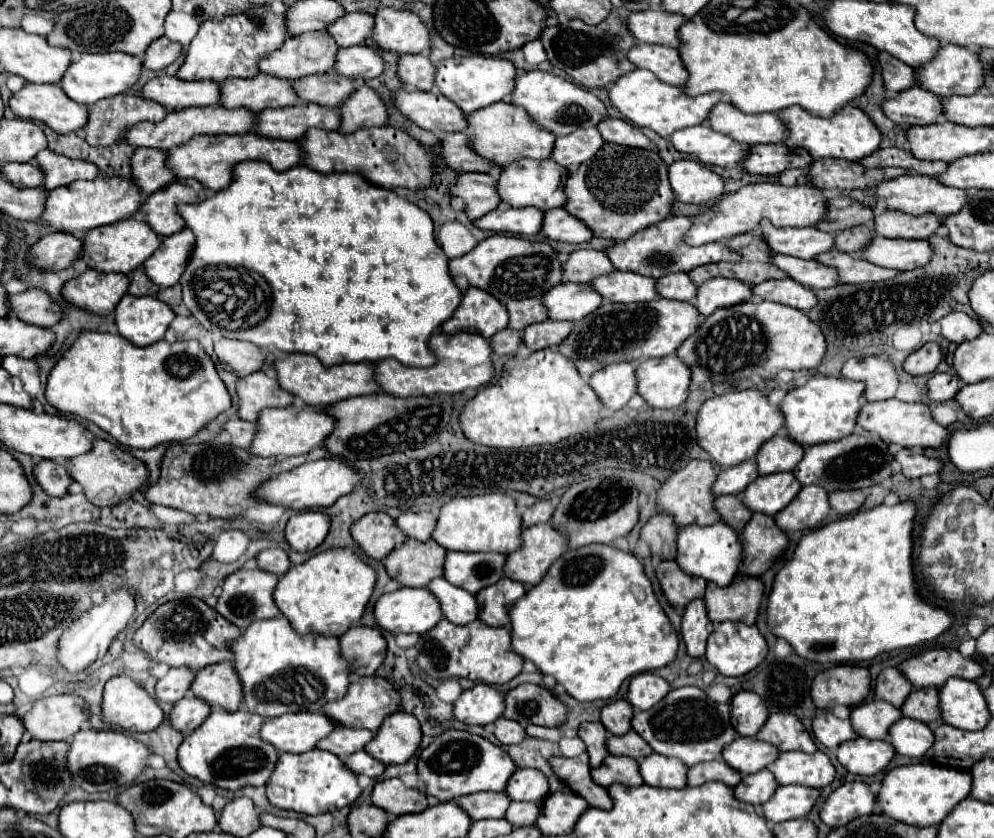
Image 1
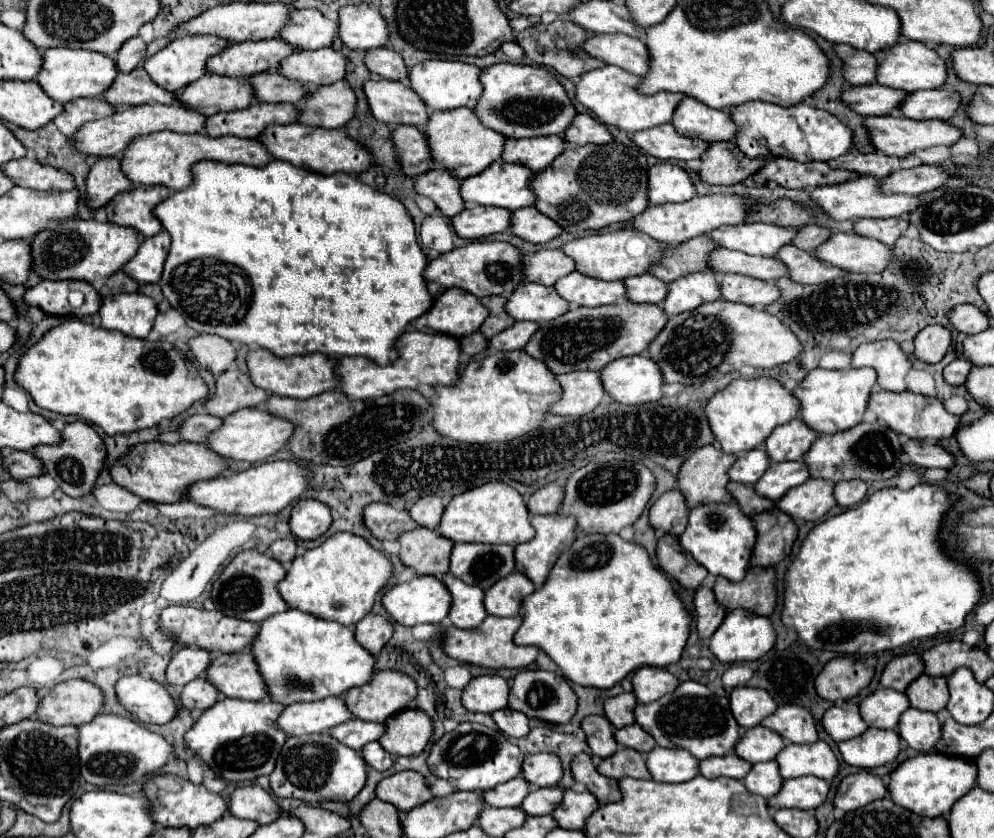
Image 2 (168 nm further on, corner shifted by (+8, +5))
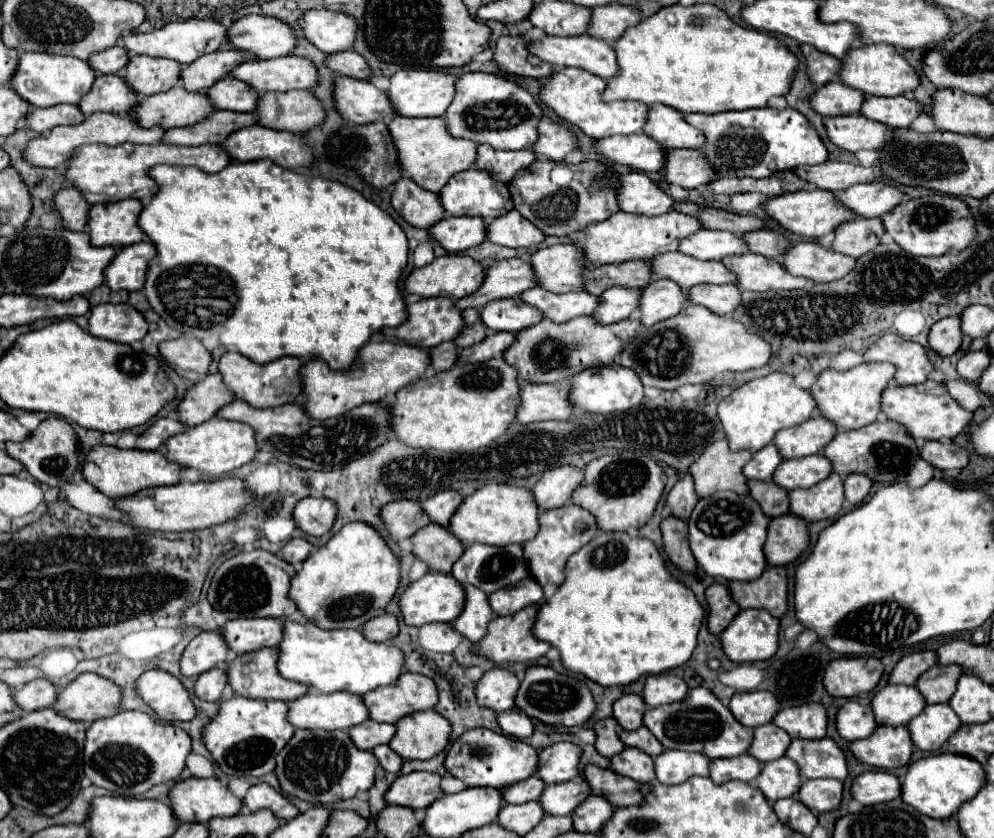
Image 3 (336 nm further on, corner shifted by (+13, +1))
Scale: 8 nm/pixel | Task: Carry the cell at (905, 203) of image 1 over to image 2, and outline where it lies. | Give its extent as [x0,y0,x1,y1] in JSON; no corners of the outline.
[811,176,921,220]

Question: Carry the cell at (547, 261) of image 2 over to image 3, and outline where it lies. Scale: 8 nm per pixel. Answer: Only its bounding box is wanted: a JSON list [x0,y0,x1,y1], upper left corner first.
[456,258,536,310]

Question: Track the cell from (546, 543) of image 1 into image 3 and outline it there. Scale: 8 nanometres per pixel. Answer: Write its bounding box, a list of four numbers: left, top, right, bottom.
[524,504,600,586]

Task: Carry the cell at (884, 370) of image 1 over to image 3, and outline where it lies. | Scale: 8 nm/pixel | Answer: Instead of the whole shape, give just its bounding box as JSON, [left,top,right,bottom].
[866,334,934,386]

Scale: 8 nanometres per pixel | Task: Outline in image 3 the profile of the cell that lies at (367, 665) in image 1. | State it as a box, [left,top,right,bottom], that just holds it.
[364,612,398,642]

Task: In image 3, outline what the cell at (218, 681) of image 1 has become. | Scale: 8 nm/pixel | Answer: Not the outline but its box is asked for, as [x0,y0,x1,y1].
[228,648,308,702]

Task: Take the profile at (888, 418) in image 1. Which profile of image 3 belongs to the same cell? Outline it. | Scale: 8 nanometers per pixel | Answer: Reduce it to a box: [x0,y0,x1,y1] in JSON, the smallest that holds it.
[882,380,974,440]

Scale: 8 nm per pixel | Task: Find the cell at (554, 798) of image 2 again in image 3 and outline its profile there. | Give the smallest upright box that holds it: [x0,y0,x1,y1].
[538,780,592,816]

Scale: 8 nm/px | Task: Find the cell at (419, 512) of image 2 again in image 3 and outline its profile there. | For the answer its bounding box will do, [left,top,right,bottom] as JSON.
[422,490,462,526]

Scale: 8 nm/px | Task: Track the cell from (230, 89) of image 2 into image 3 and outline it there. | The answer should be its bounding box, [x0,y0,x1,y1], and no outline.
[128,86,214,128]

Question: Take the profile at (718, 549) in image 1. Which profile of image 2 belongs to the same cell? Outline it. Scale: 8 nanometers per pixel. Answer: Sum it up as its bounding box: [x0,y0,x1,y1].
[679,502,755,580]

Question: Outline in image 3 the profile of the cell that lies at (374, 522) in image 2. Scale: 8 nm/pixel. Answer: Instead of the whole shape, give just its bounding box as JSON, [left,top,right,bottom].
[382,500,428,540]

